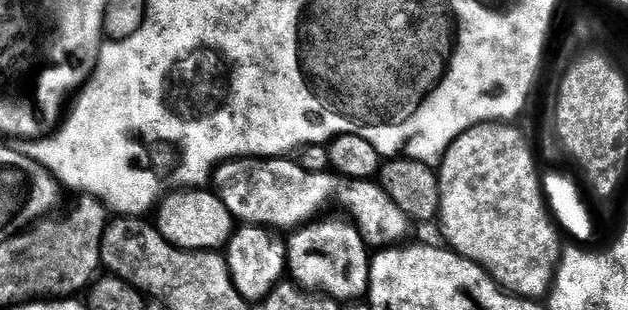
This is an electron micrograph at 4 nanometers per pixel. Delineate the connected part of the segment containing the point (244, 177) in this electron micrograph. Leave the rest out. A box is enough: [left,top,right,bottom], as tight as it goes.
[211,156,399,248]

